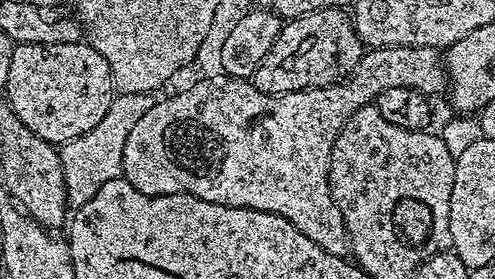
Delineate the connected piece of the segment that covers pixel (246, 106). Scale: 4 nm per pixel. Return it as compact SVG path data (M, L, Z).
M380 46L371 48L364 53L363 59L357 64L357 68L352 72L351 77L345 78L341 82L334 82L331 86L322 86L312 90L298 90L288 94L266 94L255 87L254 81L245 78L218 77L203 78L196 86L191 86L188 90L183 90L180 94L165 99L164 102L156 101L149 112L145 112L145 116L141 116L141 120L137 120L137 124L133 126L133 132L129 132L129 140L125 142L123 177L127 179L129 184L133 184L133 188L137 188L137 192L141 192L145 196L156 198L166 194L192 194L213 204L240 206L241 208L276 214L285 220L289 220L289 224L293 224L293 228L297 228L297 232L301 232L301 236L309 236L309 240L313 240L313 244L317 244L325 252L340 256L346 255L349 250L347 230L344 228L343 217L337 208L337 204L331 198L327 169L331 159L331 149L341 132L341 128L345 128L345 124L353 116L353 112L357 112L362 106L372 105L375 99L381 96L381 92L385 92L387 88L413 88L421 94L434 96L434 94L441 93L442 90L444 93L449 86L444 59L441 57L440 51L433 46Z

